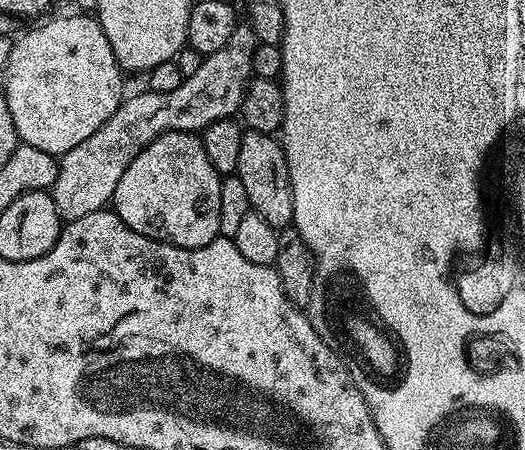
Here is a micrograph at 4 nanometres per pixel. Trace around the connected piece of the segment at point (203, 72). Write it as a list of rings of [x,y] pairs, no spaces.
[[[239,23],[232,38],[216,54],[205,57],[196,74],[183,78],[176,90],[152,92],[143,90],[139,96],[127,95],[121,106],[104,122],[92,138],[72,146],[58,160],[58,173],[52,189],[56,210],[65,221],[103,211],[113,201],[114,191],[124,178],[124,170],[158,136],[165,132],[201,133],[212,122],[229,120],[239,115],[242,96],[252,79],[252,57],[256,39],[250,25]]]

